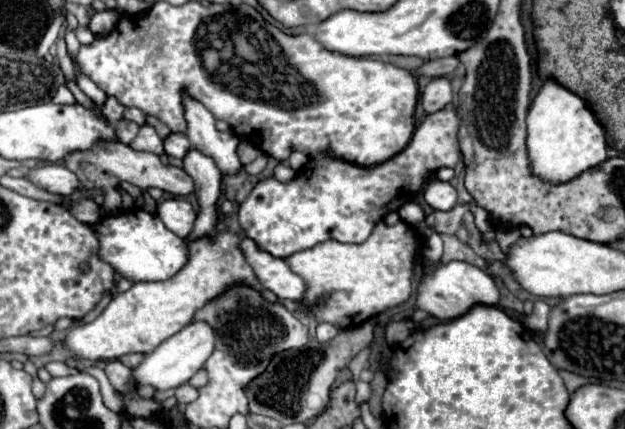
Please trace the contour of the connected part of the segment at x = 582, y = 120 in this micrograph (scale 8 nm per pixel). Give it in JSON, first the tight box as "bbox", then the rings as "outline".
{"bbox":[527,80,605,182],"outline":[[[547,80],[527,114],[527,150],[533,174],[543,182],[569,182],[577,174],[605,162],[605,148],[605,130],[587,104],[555,80]]]}

